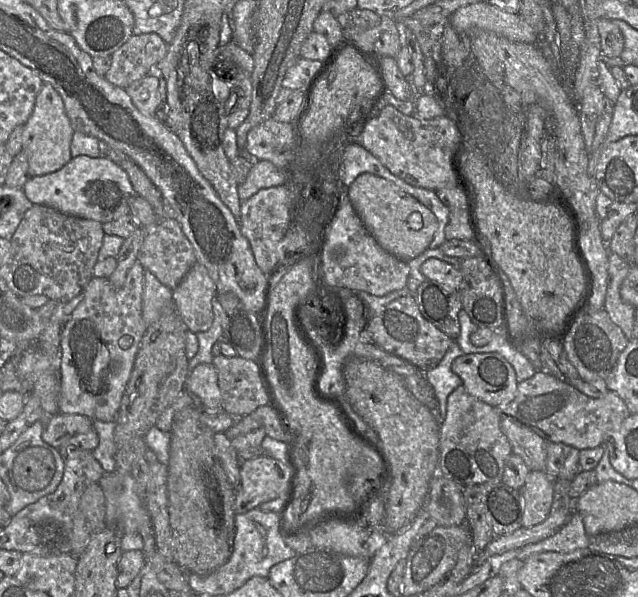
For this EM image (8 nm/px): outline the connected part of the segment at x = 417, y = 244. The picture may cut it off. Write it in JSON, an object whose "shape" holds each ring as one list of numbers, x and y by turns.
{"shape":[[365,172,348,187,348,196,367,231,388,253,400,260,410,261,429,249,438,229,435,215,395,183]]}

